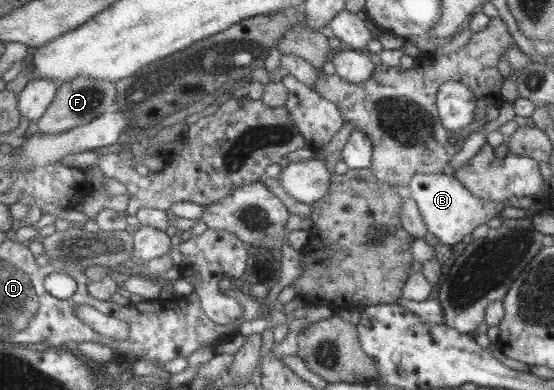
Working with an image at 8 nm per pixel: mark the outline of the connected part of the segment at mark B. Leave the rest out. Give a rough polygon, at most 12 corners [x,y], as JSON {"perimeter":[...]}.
{"perimeter":[[448,170],[408,188],[427,231],[450,247],[506,204],[476,198]]}

